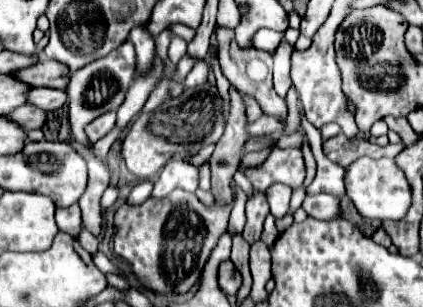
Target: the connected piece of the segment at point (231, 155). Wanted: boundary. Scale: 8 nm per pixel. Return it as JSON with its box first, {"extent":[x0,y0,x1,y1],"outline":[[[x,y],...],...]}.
{"extent":[211,85,251,207],"outline":[[[233,85],[229,87],[229,95],[231,95],[231,109],[227,117],[225,135],[217,143],[211,155],[211,185],[213,185],[213,195],[219,207],[233,203],[229,183],[241,165],[245,143],[247,139],[251,139],[251,135],[247,133],[249,121],[243,107],[245,105],[243,97]]]}

